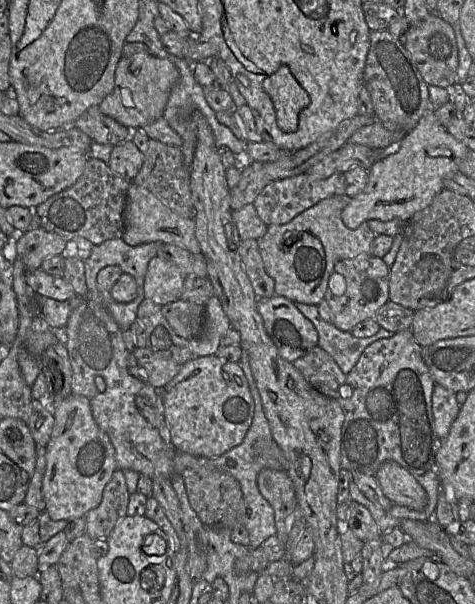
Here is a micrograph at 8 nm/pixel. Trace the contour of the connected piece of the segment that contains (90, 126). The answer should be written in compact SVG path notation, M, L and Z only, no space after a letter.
M98 106L88 108L75 122L74 126L87 134L93 142L115 146L131 139L129 129L113 118L103 114Z

